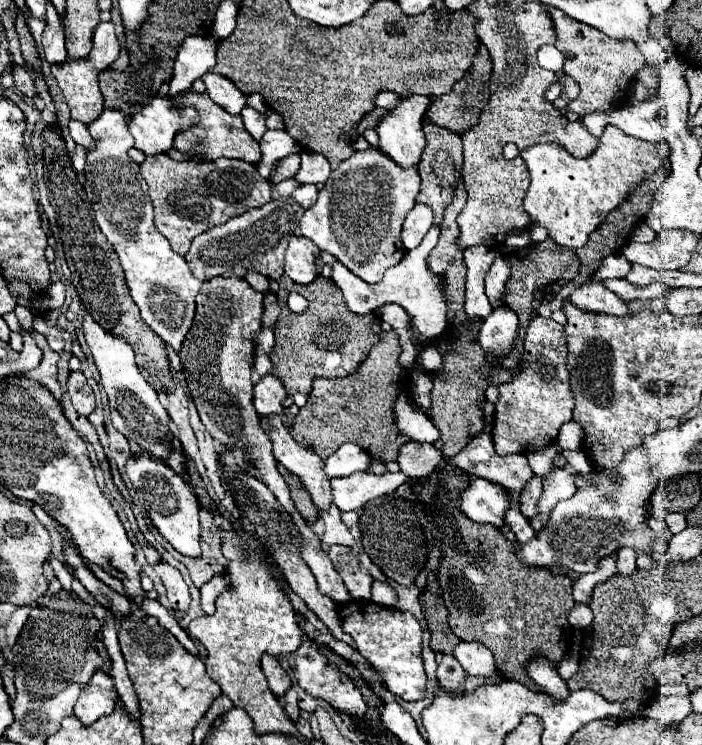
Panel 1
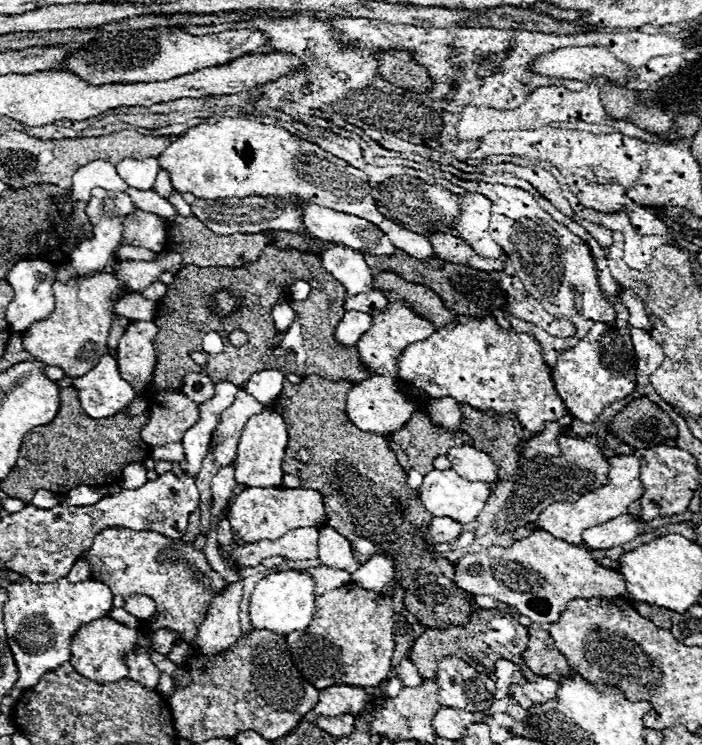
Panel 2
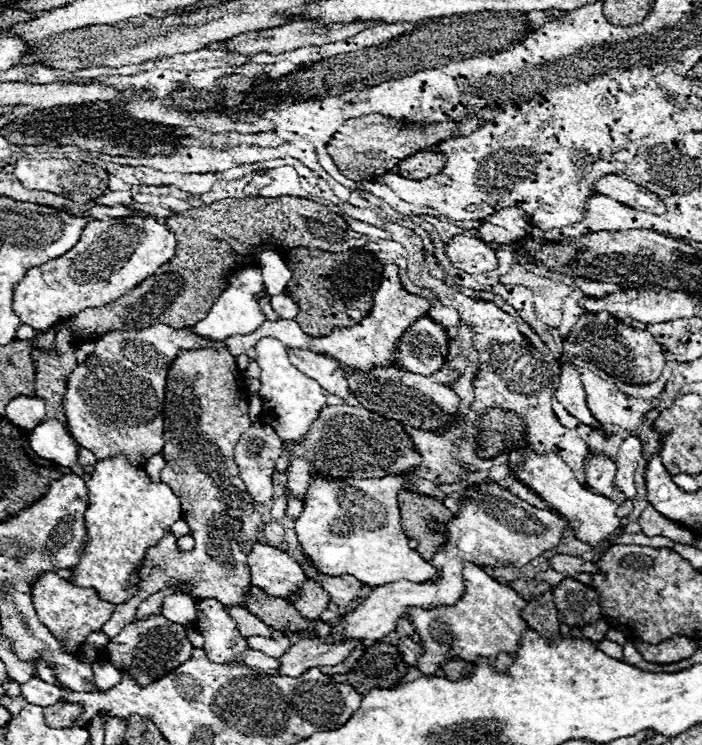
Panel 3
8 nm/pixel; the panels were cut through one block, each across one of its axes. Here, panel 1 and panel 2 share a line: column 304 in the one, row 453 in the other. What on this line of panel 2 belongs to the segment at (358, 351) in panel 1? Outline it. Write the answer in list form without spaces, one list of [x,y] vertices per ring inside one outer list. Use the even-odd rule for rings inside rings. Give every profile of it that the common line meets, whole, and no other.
[[[318,374],[306,376],[302,384],[290,384],[288,380],[284,382],[280,396],[272,404],[272,410],[284,416],[288,432],[288,446],[282,460],[282,470],[284,474],[298,476],[302,480],[300,488],[312,488],[322,494],[328,514],[326,524],[340,532],[352,544],[352,554],[356,562],[364,564],[374,554],[390,554],[394,558],[394,578],[402,584],[400,588],[404,590],[406,610],[414,614],[422,626],[444,628],[448,624],[464,624],[476,608],[476,604],[472,602],[472,594],[460,592],[454,582],[446,582],[454,578],[454,566],[446,558],[440,558],[438,554],[424,548],[426,544],[430,544],[424,528],[434,520],[434,516],[424,510],[418,500],[418,492],[408,488],[406,472],[398,464],[394,452],[388,448],[386,436],[362,432],[346,418],[344,408],[350,390],[352,384],[348,380],[330,382]],[[300,448],[306,448],[310,452],[310,460],[306,464],[296,460]],[[394,498],[398,498],[398,504],[392,502]]]

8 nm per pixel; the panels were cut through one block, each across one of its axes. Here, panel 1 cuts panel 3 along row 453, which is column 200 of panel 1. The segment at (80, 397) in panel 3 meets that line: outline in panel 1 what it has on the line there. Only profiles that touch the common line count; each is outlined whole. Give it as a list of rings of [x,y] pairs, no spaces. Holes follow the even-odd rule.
[[[192,88],[176,94],[172,98],[174,106],[192,106],[196,108],[200,122],[194,124],[192,128],[186,128],[184,132],[176,134],[174,138],[174,148],[180,150],[182,154],[190,154],[192,158],[204,158],[204,160],[218,160],[218,158],[240,158],[244,162],[252,162],[256,164],[260,160],[260,146],[256,140],[252,140],[252,136],[248,136],[244,122],[240,116],[232,116],[228,114],[222,106],[218,106],[216,102],[210,100],[210,96],[206,92],[194,92]]]

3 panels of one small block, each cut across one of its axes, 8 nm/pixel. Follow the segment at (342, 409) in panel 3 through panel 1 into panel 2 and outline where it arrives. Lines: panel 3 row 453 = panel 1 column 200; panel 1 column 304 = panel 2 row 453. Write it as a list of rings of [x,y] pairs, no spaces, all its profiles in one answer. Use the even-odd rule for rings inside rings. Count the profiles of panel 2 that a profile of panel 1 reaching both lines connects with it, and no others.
[[[548,422],[544,432],[534,434],[524,440],[522,456],[560,456],[558,436],[566,436],[570,432],[570,426],[558,426],[556,422]]]

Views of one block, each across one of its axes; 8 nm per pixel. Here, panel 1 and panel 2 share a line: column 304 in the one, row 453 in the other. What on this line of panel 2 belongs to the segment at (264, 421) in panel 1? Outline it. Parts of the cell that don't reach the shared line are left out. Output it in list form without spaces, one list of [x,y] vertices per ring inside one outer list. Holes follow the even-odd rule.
[[[454,446],[446,454],[452,470],[470,482],[496,482],[498,466],[490,454],[476,450],[474,446]]]

